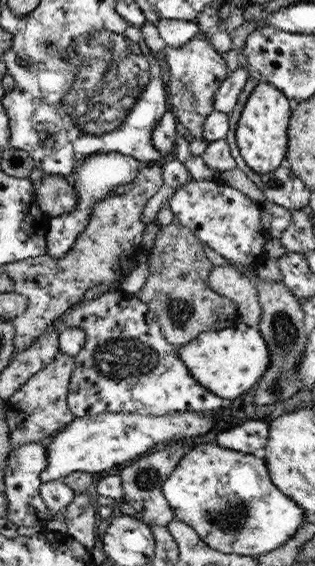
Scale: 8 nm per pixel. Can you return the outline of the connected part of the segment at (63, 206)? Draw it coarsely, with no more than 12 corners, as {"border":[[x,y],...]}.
{"border":[[42,175],[36,199],[49,218],[77,210],[67,177]]}

